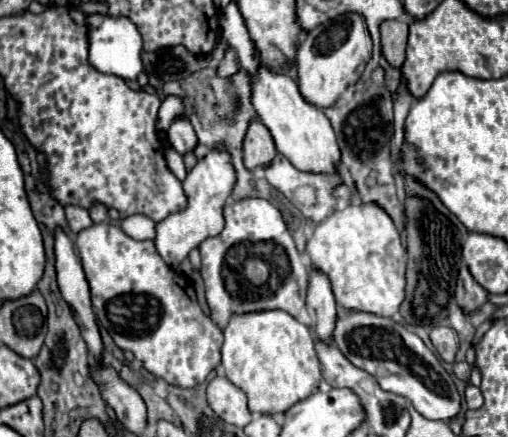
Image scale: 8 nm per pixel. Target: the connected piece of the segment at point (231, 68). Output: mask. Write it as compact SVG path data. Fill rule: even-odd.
M227 47L225 49L225 55L217 63L217 69L215 71L217 71L217 77L221 77L221 79L231 79L239 71L239 63L235 59L235 49L233 47Z

